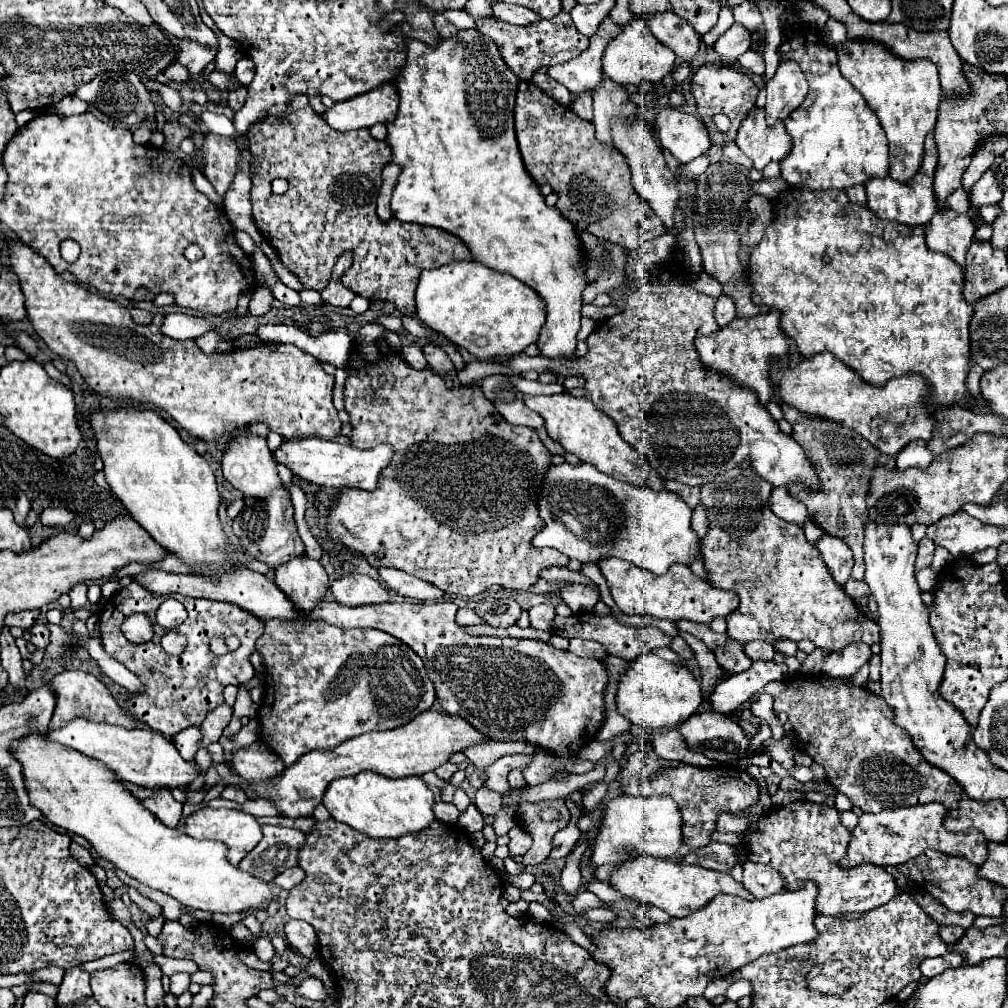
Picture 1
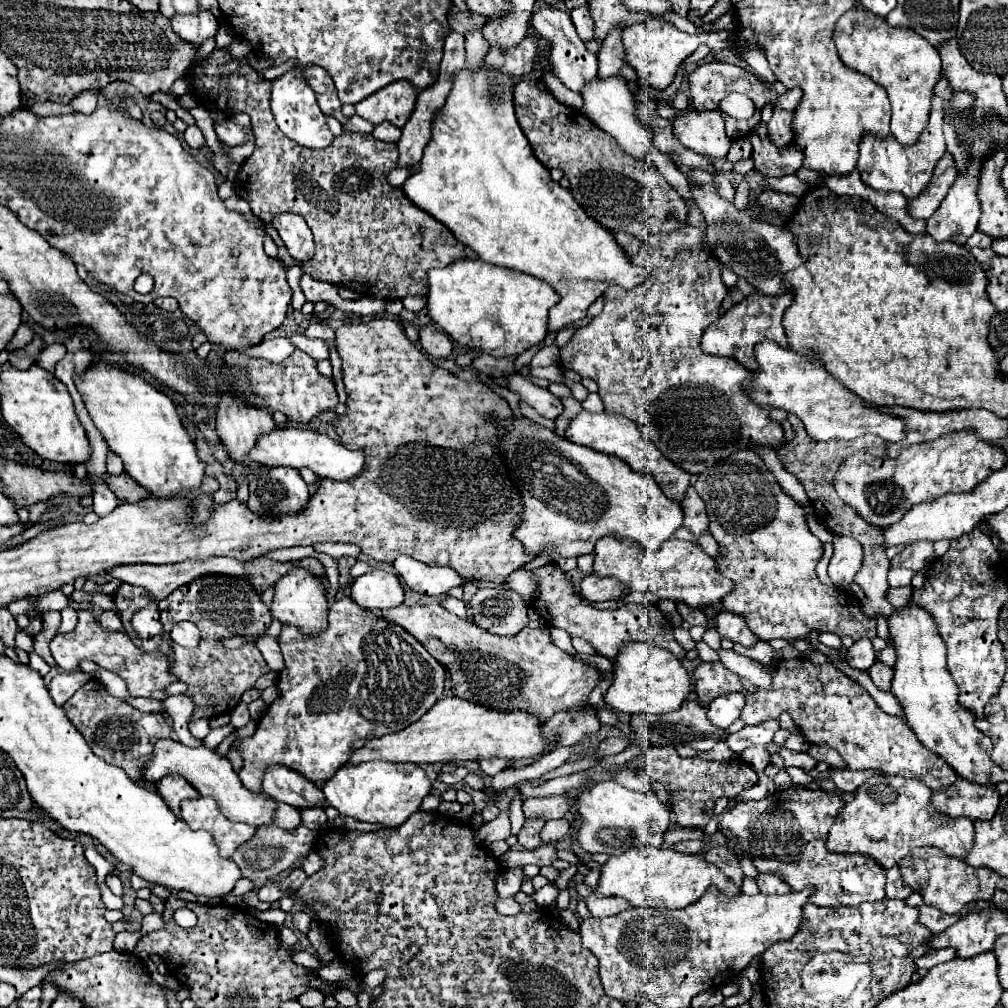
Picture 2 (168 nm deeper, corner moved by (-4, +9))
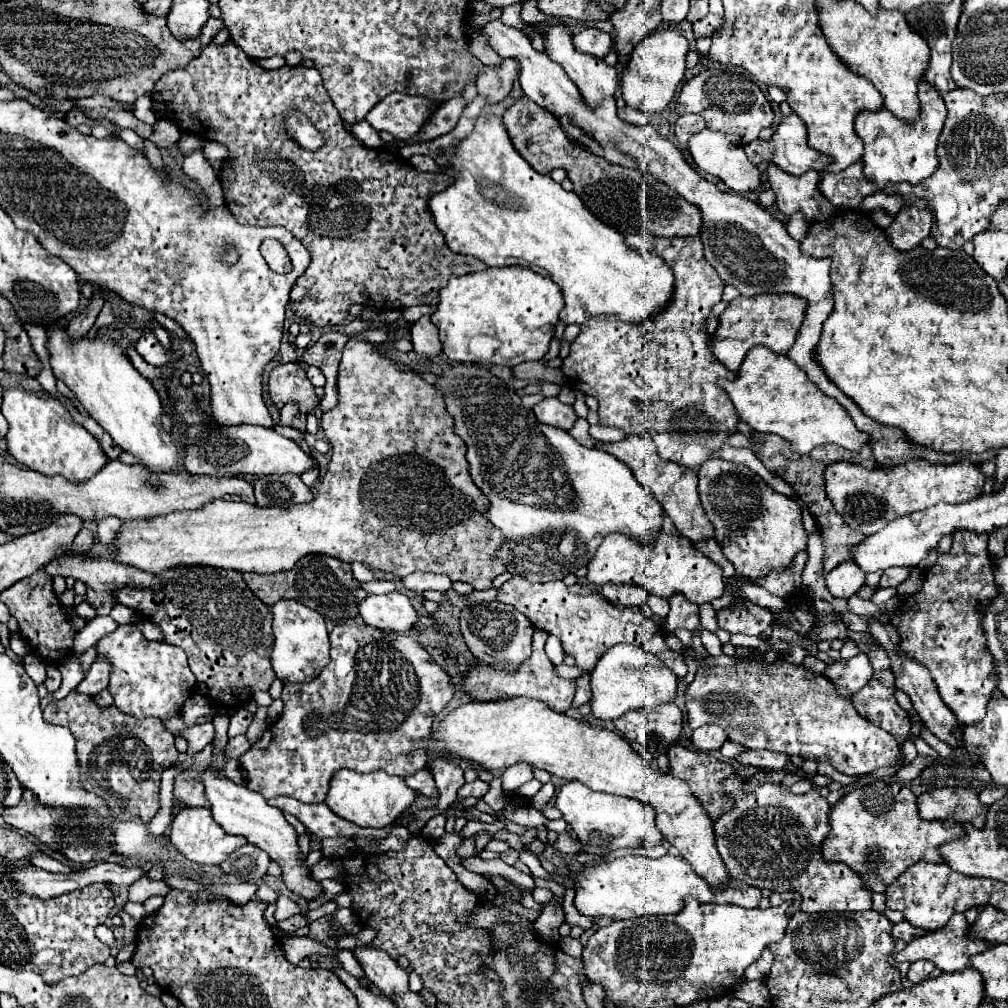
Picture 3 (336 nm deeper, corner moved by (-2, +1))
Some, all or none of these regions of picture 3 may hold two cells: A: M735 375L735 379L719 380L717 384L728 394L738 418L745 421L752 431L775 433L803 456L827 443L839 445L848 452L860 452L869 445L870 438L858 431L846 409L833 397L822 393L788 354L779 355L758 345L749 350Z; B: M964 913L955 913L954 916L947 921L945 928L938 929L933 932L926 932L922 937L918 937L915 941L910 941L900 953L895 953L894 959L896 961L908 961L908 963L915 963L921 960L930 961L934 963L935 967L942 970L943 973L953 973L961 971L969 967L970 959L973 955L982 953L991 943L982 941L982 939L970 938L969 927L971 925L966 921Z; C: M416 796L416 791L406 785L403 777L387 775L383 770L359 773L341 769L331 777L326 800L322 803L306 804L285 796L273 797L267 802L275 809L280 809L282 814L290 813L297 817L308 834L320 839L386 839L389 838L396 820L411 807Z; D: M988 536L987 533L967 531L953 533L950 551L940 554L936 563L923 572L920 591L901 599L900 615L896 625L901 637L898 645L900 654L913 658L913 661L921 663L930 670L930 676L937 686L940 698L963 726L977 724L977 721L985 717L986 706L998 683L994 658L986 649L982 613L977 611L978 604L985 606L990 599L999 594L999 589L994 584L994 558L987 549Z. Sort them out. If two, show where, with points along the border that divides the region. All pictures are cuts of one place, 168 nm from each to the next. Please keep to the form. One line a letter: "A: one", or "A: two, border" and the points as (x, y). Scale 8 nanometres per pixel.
A: one
B: one
C: two, border (322, 802), (338, 816), (362, 827), (380, 828), (389, 824), (393, 825)
D: one

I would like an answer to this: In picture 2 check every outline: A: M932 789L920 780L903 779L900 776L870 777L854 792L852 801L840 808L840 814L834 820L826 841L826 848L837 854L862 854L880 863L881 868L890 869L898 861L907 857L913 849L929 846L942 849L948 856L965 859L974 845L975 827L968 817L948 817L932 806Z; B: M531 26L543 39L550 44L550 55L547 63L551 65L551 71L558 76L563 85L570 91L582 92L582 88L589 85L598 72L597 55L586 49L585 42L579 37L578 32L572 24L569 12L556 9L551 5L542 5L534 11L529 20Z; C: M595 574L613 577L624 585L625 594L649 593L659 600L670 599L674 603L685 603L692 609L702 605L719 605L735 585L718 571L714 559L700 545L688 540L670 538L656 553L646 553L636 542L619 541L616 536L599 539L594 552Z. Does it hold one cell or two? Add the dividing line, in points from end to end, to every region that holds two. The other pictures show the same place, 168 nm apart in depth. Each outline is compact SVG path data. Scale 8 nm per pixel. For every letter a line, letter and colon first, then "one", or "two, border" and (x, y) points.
A: one
B: one
C: one

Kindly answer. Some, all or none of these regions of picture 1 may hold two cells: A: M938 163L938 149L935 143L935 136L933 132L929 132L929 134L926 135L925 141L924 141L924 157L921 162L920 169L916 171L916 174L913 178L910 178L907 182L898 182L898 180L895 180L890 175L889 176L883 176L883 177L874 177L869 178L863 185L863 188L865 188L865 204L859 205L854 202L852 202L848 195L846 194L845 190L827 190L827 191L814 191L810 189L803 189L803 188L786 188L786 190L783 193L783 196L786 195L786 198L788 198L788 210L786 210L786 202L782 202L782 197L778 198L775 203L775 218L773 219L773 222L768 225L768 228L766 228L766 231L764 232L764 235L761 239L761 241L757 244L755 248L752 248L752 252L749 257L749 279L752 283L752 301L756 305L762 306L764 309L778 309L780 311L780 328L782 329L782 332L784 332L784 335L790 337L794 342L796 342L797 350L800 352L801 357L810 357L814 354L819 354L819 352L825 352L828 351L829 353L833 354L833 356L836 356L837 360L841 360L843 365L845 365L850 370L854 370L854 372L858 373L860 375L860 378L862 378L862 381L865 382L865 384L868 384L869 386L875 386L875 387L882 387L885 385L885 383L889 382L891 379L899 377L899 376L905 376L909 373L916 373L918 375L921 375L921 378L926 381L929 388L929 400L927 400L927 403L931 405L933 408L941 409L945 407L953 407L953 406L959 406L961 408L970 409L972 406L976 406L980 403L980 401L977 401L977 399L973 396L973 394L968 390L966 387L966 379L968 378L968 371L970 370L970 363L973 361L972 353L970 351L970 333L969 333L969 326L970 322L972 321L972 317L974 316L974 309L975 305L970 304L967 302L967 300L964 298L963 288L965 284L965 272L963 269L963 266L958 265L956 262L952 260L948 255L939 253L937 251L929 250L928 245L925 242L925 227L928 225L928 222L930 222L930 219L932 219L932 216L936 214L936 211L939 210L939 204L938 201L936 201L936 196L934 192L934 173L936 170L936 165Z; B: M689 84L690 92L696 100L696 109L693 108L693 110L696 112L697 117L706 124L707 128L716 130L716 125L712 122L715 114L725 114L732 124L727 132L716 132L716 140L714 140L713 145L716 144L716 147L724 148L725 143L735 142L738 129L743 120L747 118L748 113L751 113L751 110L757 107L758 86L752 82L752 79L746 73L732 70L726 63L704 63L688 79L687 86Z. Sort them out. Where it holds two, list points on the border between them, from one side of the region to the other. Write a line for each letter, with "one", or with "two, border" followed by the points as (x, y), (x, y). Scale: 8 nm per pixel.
A: two, border (865, 203), (877, 217), (908, 226), (922, 225), (924, 227)
B: one

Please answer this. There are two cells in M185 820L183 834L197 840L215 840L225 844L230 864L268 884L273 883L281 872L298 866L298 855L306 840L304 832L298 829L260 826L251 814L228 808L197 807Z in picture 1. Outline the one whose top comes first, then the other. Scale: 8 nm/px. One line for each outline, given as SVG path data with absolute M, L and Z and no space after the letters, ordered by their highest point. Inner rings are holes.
M210 806L197 807L184 822L184 833L197 840L215 840L228 847L227 860L238 866L240 860L251 852L262 838L262 829L256 817L246 812L228 808L211 808Z
M262 825L261 829L263 836L260 839L260 843L240 860L237 868L240 868L243 872L247 872L252 877L270 884L273 883L276 876L281 874L281 872L285 872L288 868L293 868L293 866L298 866L298 855L305 844L306 838L304 832L294 828L284 828L278 825Z

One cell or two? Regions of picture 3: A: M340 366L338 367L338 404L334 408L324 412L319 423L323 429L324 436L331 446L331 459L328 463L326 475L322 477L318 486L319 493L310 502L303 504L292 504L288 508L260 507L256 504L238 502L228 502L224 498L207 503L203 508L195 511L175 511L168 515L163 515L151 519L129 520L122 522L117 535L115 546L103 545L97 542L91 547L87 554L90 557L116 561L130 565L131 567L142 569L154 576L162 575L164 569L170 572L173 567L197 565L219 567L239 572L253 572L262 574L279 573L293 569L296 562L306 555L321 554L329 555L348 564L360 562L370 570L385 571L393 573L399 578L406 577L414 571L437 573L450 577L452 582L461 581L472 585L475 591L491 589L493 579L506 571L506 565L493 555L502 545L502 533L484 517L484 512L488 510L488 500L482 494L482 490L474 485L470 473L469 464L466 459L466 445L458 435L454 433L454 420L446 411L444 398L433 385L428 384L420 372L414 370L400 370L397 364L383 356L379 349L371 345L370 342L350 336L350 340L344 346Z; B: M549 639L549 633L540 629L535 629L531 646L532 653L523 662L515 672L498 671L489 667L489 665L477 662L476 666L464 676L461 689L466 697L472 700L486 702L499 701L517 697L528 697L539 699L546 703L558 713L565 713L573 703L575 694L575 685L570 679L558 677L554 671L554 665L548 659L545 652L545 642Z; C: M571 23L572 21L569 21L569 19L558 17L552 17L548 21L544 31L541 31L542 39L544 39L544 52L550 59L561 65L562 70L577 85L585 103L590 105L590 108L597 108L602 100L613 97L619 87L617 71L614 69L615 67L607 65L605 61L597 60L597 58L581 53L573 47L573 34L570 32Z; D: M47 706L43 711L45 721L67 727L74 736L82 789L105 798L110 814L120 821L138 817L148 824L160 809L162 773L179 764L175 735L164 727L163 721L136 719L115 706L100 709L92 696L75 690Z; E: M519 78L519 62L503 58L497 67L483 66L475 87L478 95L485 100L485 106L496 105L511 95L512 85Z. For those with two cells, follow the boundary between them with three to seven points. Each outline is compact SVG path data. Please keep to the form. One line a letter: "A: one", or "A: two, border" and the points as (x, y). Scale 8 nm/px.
A: one
B: one
C: one
D: one
E: one

